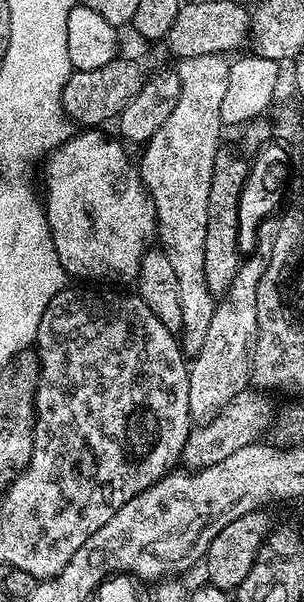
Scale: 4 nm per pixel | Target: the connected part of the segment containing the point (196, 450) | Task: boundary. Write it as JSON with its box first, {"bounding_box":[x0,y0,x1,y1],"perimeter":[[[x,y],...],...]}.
{"bounding_box":[181,387,274,470],"perimeter":[[[247,387],[242,392],[239,400],[228,403],[216,419],[212,419],[206,425],[198,425],[191,428],[188,439],[182,448],[181,464],[187,470],[203,469],[204,467],[216,467],[216,463],[224,463],[228,455],[240,451],[240,447],[261,442],[274,417],[274,405],[269,401],[265,392],[254,387]]]}

